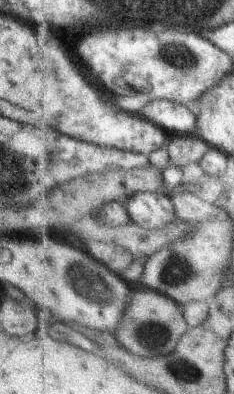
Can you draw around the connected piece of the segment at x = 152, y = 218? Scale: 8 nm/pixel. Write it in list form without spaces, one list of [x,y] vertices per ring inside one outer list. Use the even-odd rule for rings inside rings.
[[[137,191],[137,193],[133,193],[125,201],[125,204],[131,221],[147,229],[165,230],[167,225],[173,225],[173,223],[177,222],[177,215],[175,215],[175,206],[173,205],[172,198],[163,195],[159,191]]]

